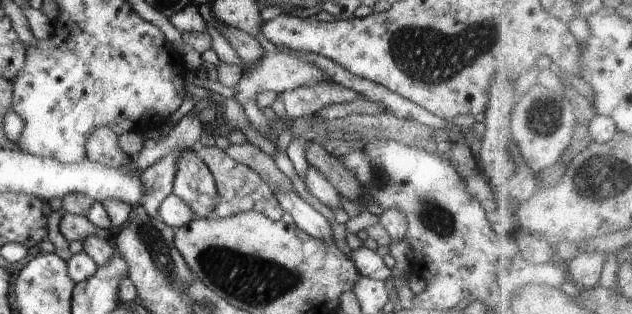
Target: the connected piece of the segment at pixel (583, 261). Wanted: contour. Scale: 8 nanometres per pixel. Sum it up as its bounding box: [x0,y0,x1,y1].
[568,253,606,288]

